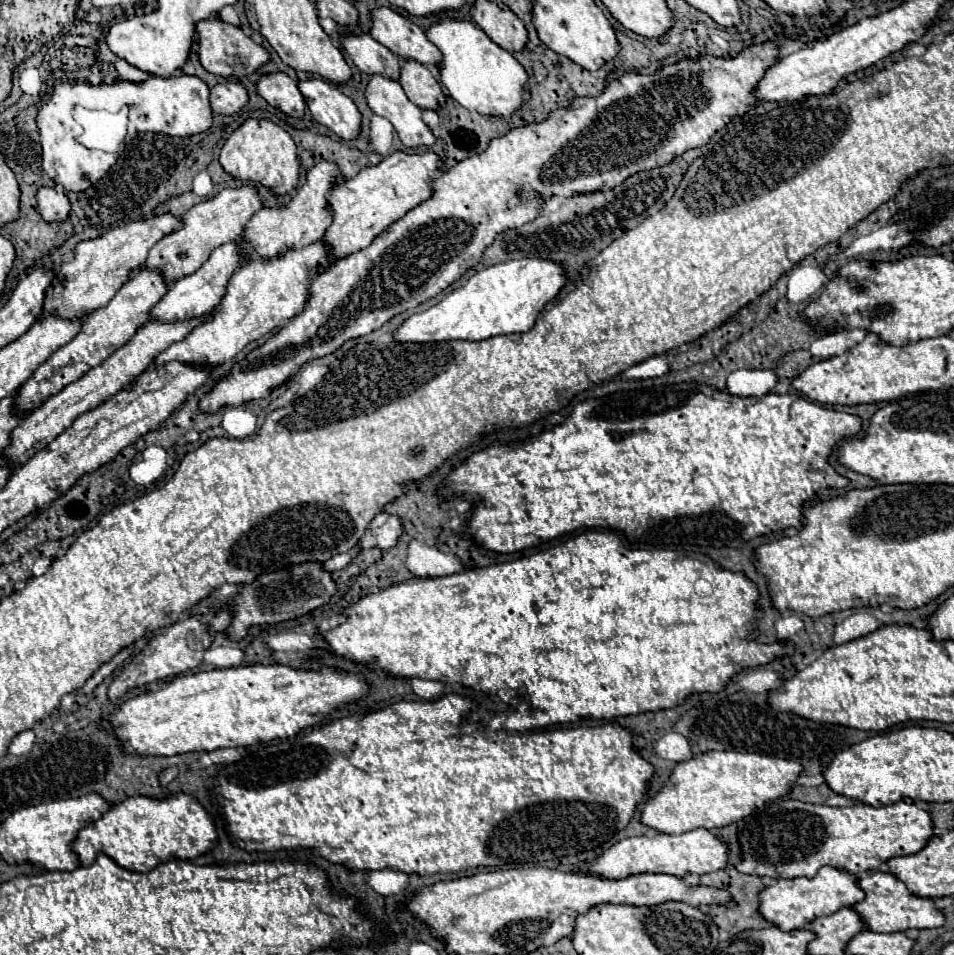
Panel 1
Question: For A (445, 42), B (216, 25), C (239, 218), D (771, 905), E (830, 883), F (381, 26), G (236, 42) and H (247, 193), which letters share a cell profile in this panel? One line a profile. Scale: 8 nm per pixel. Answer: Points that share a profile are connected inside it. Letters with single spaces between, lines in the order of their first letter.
A
B G
C H
D E
F

